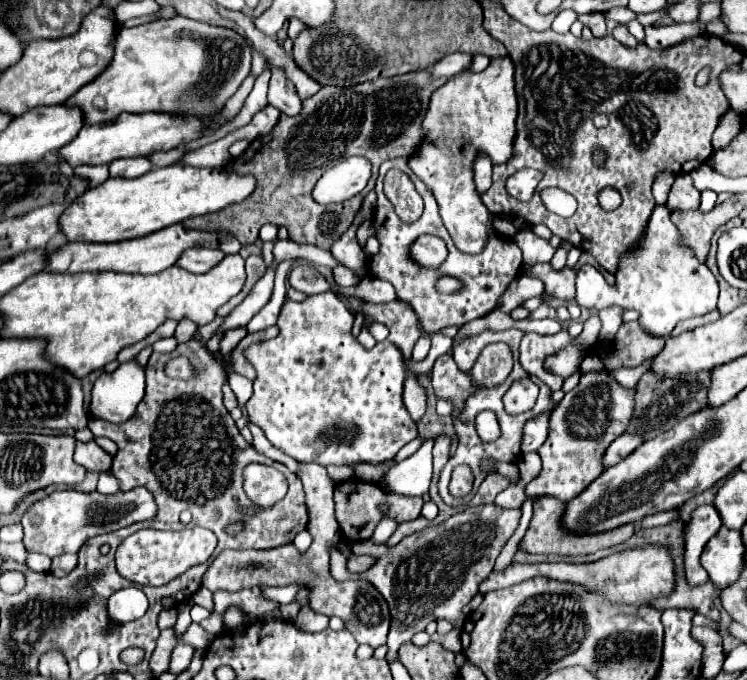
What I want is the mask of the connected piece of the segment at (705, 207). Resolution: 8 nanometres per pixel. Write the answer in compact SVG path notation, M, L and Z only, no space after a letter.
M704 190L701 192L701 199L699 210L707 213L712 210L716 204L717 194L711 190Z

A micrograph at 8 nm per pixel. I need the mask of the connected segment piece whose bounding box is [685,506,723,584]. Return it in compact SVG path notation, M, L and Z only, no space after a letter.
M699 506L693 512L693 518L685 526L685 566L687 566L687 580L691 584L701 584L709 576L699 566L699 554L703 546L713 538L719 528L723 526L719 512L715 512L715 506Z

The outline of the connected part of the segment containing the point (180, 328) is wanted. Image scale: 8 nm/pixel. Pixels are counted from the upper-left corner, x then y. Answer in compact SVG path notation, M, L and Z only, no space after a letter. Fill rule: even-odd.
M181 320L181 322L177 324L175 338L177 338L177 342L179 342L179 344L181 344L181 342L191 340L195 334L197 334L197 328L195 328L195 324L191 324L189 320Z

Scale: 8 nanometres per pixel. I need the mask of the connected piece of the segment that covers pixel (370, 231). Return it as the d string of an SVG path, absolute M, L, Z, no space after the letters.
M365 221L357 230L357 239L359 244L363 247L370 235L375 235L376 230L372 225L372 221Z

